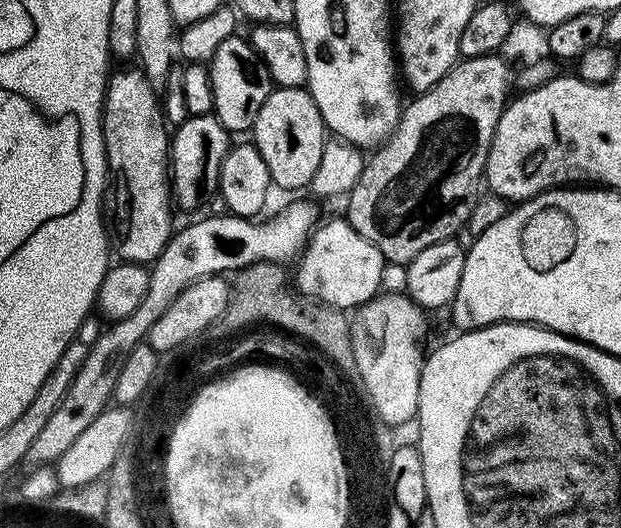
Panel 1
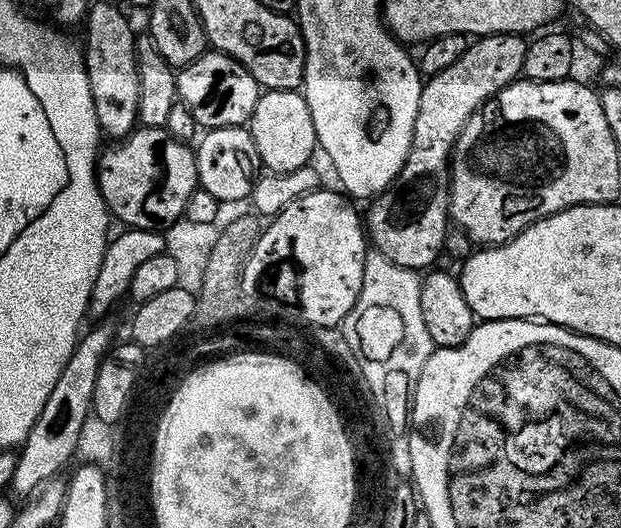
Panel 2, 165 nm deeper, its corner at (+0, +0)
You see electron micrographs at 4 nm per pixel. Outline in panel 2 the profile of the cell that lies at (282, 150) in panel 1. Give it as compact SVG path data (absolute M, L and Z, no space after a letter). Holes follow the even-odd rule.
M274 88L261 91L254 106L250 131L260 155L260 163L269 173L293 172L306 166L313 159L312 151L315 153L318 148L310 106L306 106L303 95L296 90L287 92Z

